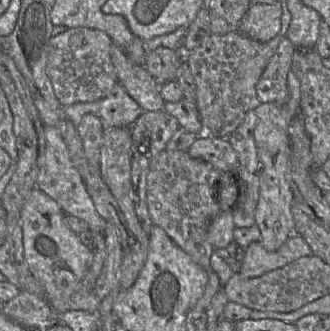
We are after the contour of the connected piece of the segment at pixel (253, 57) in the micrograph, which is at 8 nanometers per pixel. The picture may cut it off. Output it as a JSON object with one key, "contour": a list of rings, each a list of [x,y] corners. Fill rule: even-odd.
{"contour":[[[240,31],[211,34],[190,52],[183,52],[182,63],[188,64],[195,80],[196,104],[205,135],[228,138],[246,114],[262,104],[256,86],[282,39],[278,34],[269,42],[262,43]]]}

